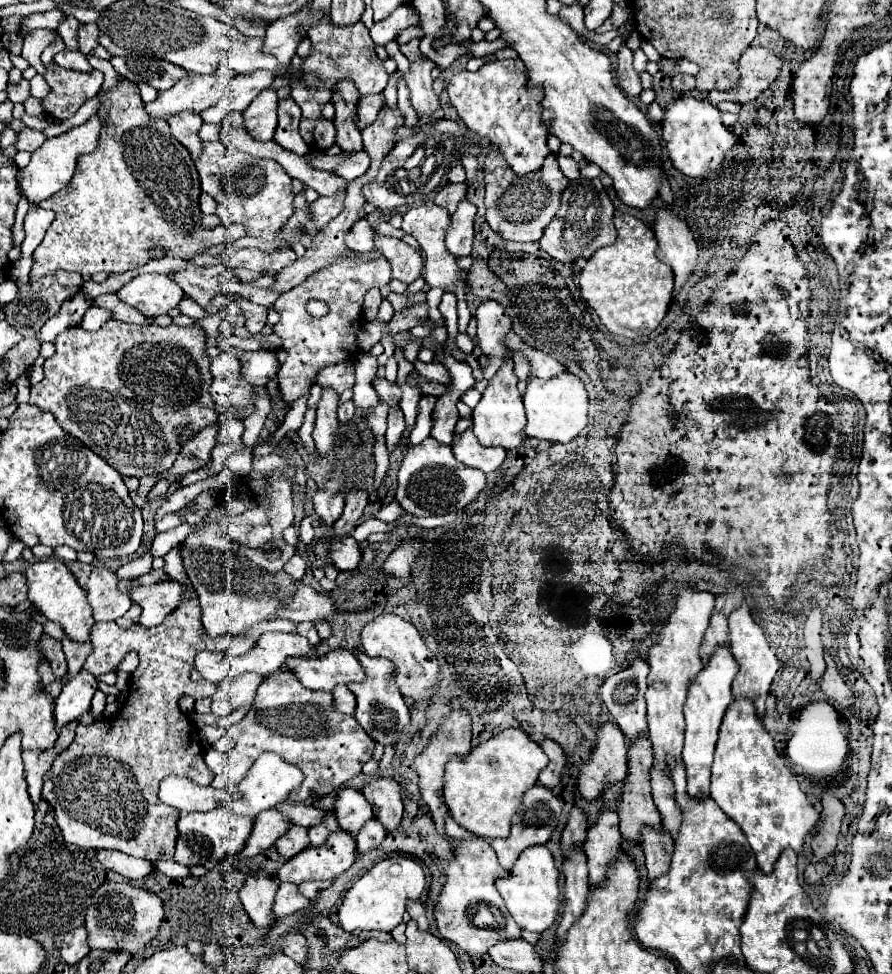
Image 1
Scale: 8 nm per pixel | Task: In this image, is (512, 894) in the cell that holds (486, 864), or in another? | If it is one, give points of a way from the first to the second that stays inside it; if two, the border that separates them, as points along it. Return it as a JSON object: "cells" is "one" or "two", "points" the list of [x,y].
{"cells":"two","points":[[508,871],[507,877],[495,880],[495,886],[501,893],[509,914],[522,929]]}

